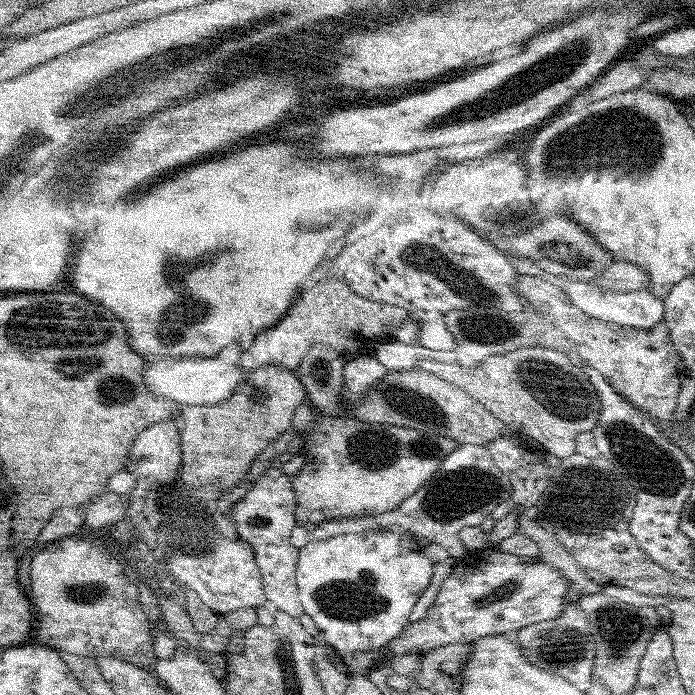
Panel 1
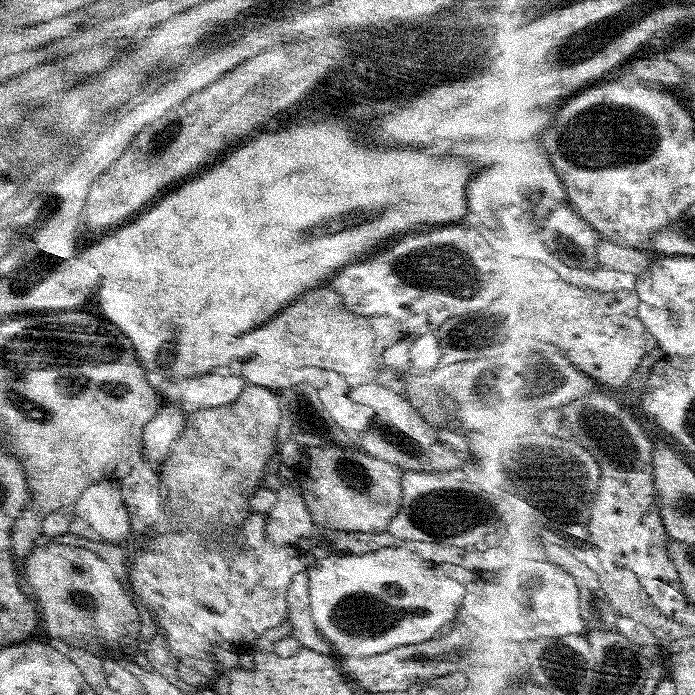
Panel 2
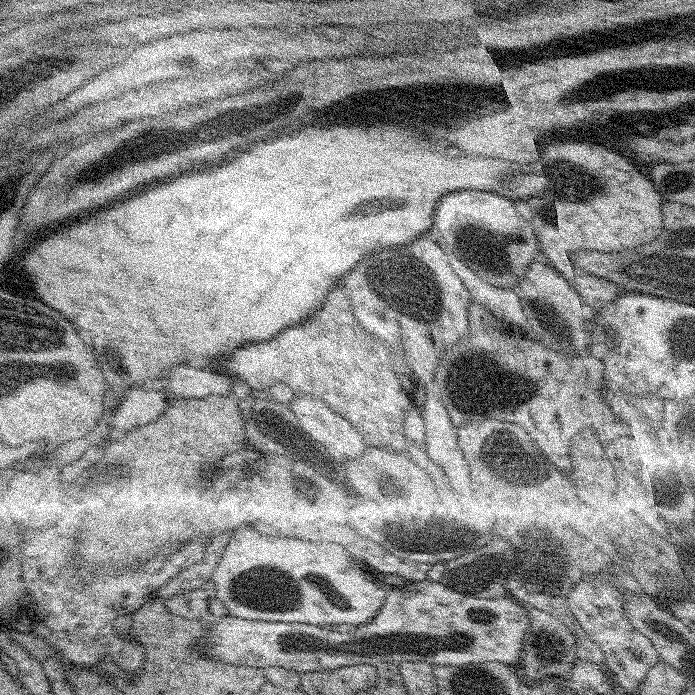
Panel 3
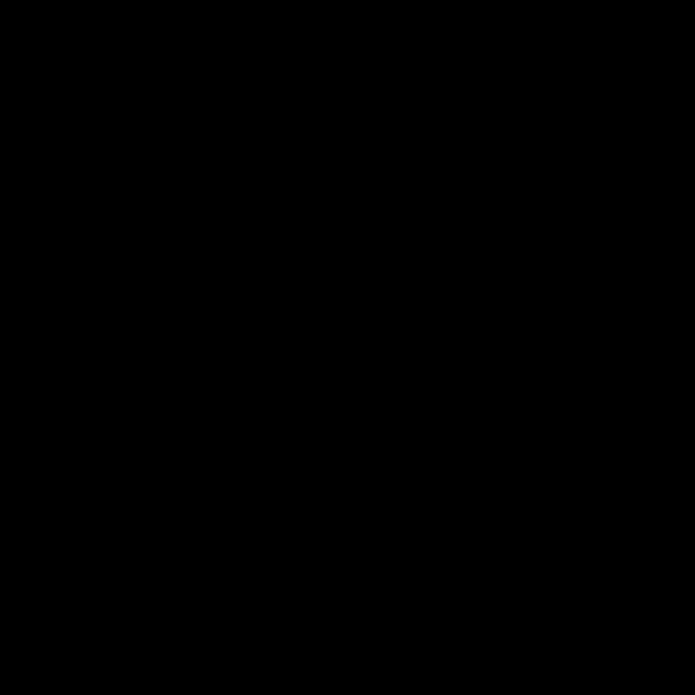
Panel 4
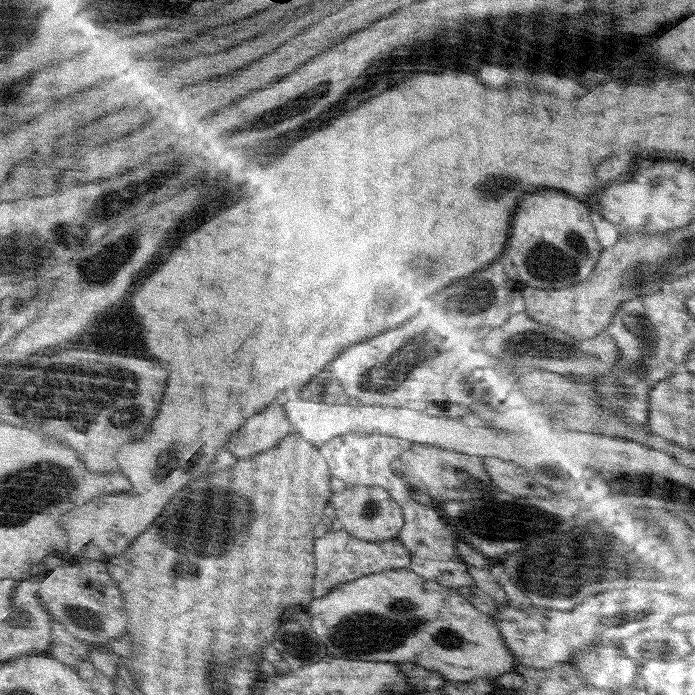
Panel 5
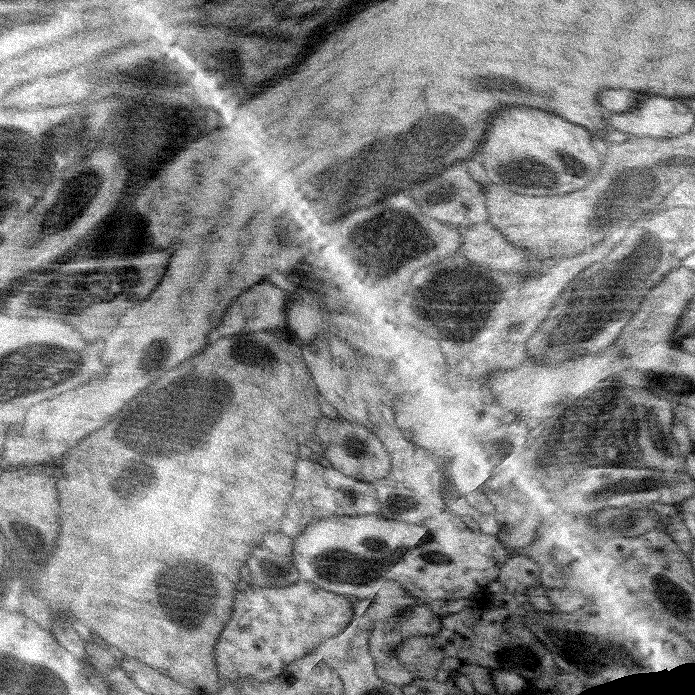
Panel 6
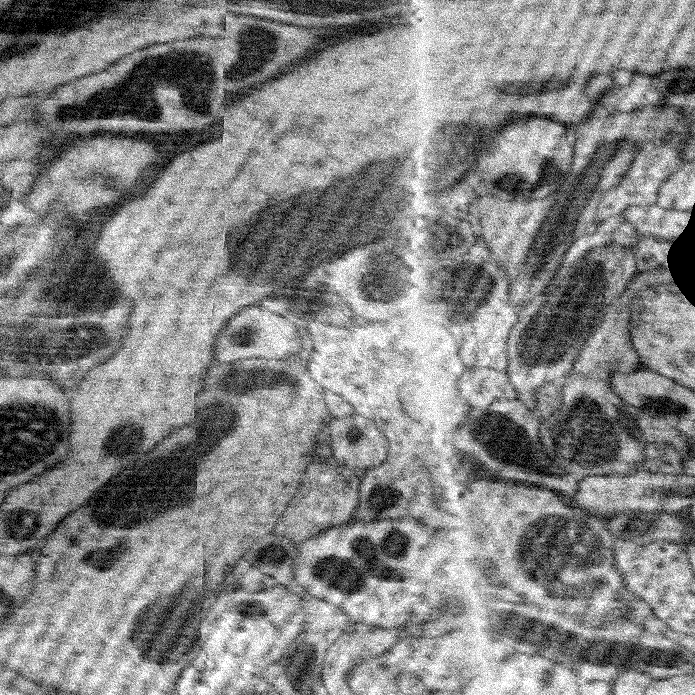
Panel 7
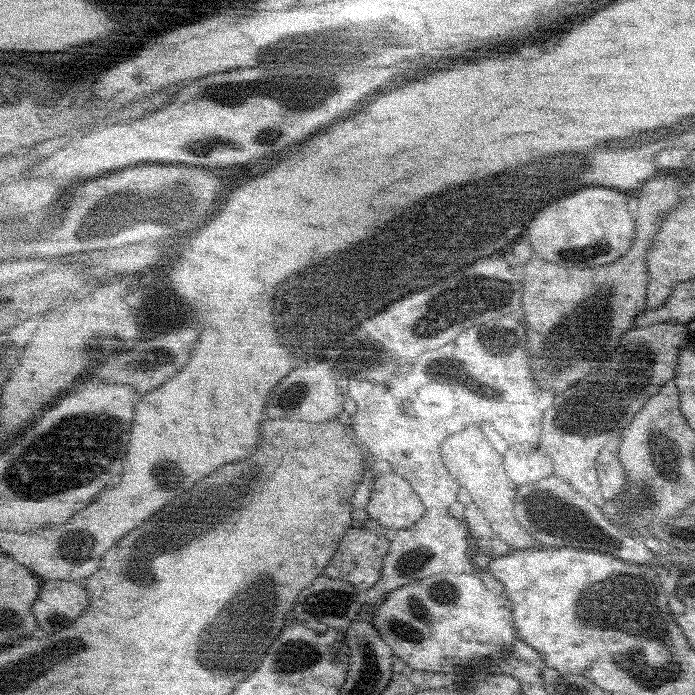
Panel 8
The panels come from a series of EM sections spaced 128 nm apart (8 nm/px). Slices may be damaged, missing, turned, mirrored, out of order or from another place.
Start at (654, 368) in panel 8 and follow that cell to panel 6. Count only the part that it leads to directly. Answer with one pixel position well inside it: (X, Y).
(598, 305)

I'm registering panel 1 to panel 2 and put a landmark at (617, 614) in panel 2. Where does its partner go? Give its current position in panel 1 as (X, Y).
(617, 586)

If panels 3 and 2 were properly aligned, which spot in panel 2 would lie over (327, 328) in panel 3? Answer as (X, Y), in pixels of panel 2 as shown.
(330, 315)

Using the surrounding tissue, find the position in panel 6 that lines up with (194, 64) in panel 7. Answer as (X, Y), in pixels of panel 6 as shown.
(214, 42)

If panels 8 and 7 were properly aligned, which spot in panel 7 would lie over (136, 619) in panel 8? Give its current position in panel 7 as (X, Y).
(74, 596)

